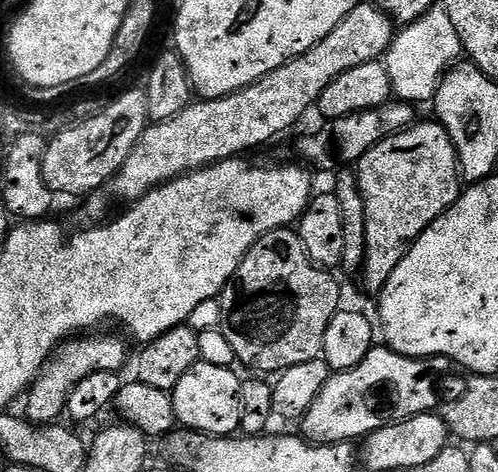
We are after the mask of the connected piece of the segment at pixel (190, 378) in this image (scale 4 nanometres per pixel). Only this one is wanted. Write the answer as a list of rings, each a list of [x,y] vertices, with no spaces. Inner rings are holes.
[[[199,360],[196,364],[192,364],[192,368],[188,372],[184,372],[184,376],[180,376],[180,380],[175,384],[172,391],[178,426],[194,430],[198,434],[211,436],[237,435],[240,430],[240,388],[242,384],[243,379],[238,378],[236,371],[229,370],[228,367],[221,366],[218,362]]]

